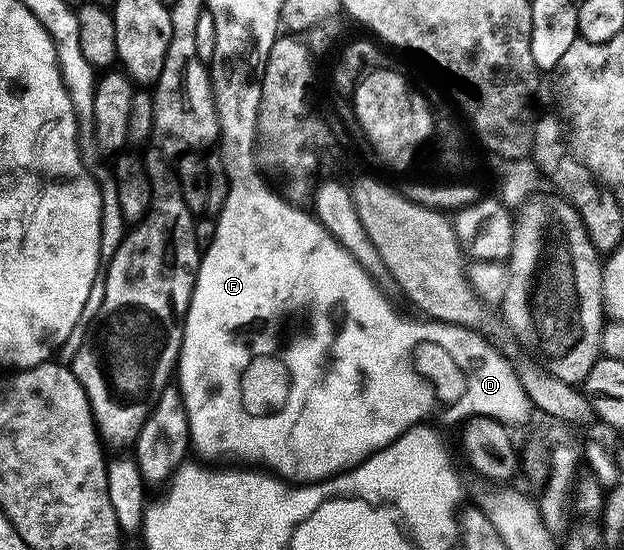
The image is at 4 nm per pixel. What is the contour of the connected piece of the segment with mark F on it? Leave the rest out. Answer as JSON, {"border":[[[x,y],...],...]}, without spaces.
{"border":[[[240,152],[236,156],[236,161],[230,167],[230,183],[228,185],[228,197],[222,206],[219,216],[215,217],[216,233],[212,236],[212,241],[208,244],[208,249],[203,249],[200,257],[200,268],[196,271],[196,285],[192,291],[192,301],[188,307],[188,313],[184,316],[184,337],[180,343],[180,358],[178,361],[178,387],[180,395],[184,397],[184,412],[188,415],[188,438],[194,452],[200,456],[205,456],[208,460],[241,460],[244,466],[259,466],[261,469],[267,470],[269,473],[275,474],[277,477],[283,478],[288,482],[295,482],[297,485],[314,484],[321,480],[327,480],[329,476],[338,476],[341,472],[347,472],[349,468],[356,467],[368,456],[372,456],[379,448],[384,448],[392,441],[397,440],[401,431],[404,429],[404,416],[414,416],[412,410],[404,408],[404,394],[398,390],[404,390],[404,376],[396,376],[396,357],[409,352],[409,347],[405,339],[400,340],[398,330],[404,320],[398,316],[393,310],[391,304],[380,294],[379,288],[373,277],[368,275],[363,267],[346,249],[340,246],[330,235],[327,230],[322,227],[315,215],[302,212],[302,208],[295,203],[289,203],[288,200],[281,195],[279,191],[271,192],[268,189],[269,181],[258,171],[257,165],[254,163],[253,153]]]}

